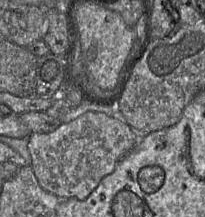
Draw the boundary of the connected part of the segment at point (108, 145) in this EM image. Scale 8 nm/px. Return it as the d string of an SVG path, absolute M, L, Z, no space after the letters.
M89 111L68 123L62 123L52 132L31 133L27 138L30 166L45 191L59 199L85 200L135 147L138 139L139 134L125 121L103 112Z

